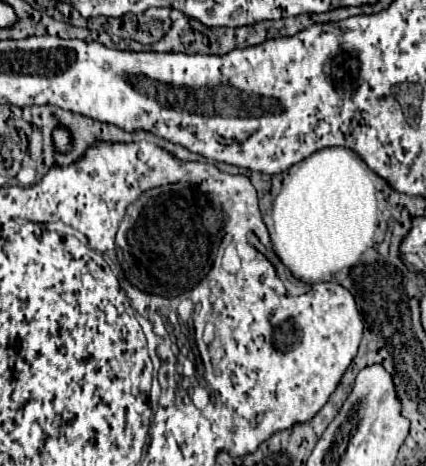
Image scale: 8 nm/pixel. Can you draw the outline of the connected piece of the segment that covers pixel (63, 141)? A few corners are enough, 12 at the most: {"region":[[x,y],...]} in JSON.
{"region":[[56,128],[54,136],[56,150],[70,148],[70,132]]}

